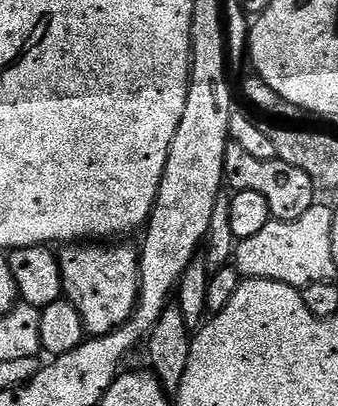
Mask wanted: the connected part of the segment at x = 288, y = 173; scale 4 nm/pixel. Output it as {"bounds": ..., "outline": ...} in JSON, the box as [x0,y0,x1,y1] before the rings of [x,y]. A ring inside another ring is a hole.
{"bounds":[223,143,318,221],"outline":[[[230,143],[223,155],[223,171],[225,185],[233,193],[239,191],[256,191],[267,199],[267,207],[271,207],[271,218],[278,221],[294,221],[299,215],[311,211],[311,207],[318,200],[318,186],[313,184],[311,175],[299,171],[299,167],[291,167],[291,163],[277,159],[254,159],[243,147]]]}

